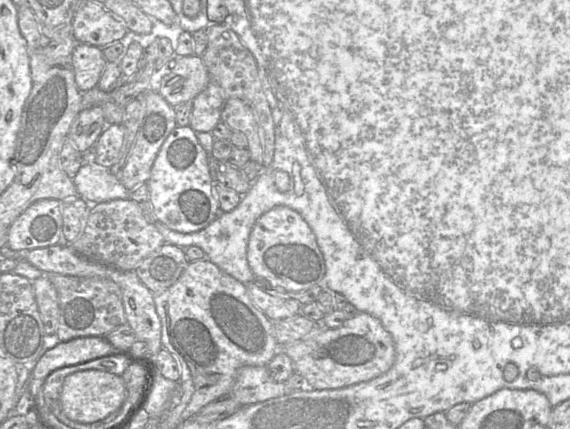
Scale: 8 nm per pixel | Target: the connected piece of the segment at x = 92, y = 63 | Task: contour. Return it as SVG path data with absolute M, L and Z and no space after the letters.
M77 43L71 54L71 65L78 89L86 92L97 87L101 74L107 64L102 48Z

